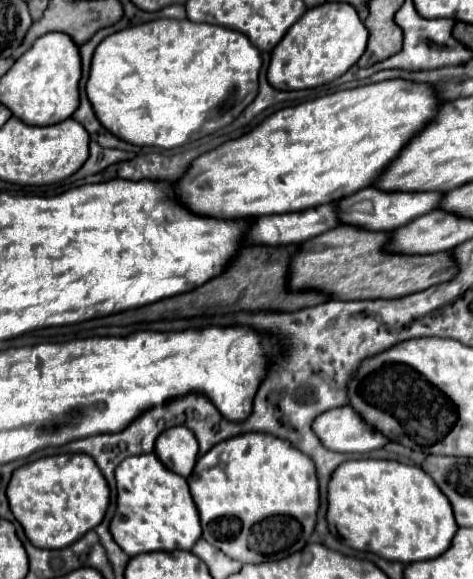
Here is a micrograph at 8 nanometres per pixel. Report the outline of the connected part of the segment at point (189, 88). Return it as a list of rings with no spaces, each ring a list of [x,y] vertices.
[[[161,18],[119,30],[97,46],[87,82],[87,96],[99,122],[121,140],[135,146],[171,150],[191,142],[197,132],[207,136],[229,126],[255,100],[259,68],[261,54],[241,32],[217,24]]]

